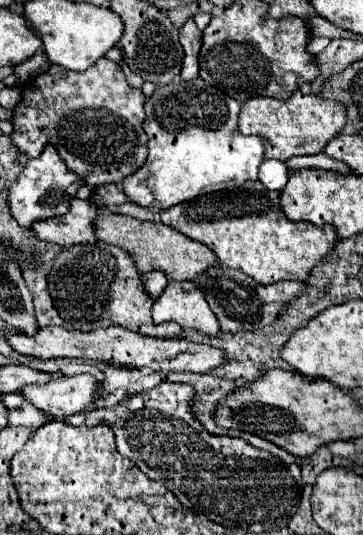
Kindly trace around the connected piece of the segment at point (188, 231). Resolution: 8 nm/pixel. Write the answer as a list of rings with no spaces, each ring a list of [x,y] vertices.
[[[246,181],[242,187],[232,191],[218,191],[210,195],[202,195],[198,199],[174,205],[166,211],[160,211],[160,219],[164,225],[178,229],[182,235],[204,243],[208,249],[214,251],[218,265],[238,269],[246,275],[250,275],[254,281],[268,285],[280,279],[294,279],[304,281],[310,269],[322,259],[322,255],[330,253],[334,243],[338,241],[338,235],[334,233],[334,227],[330,225],[314,225],[308,221],[290,221],[282,209],[280,209],[280,193],[266,189],[260,181]]]

